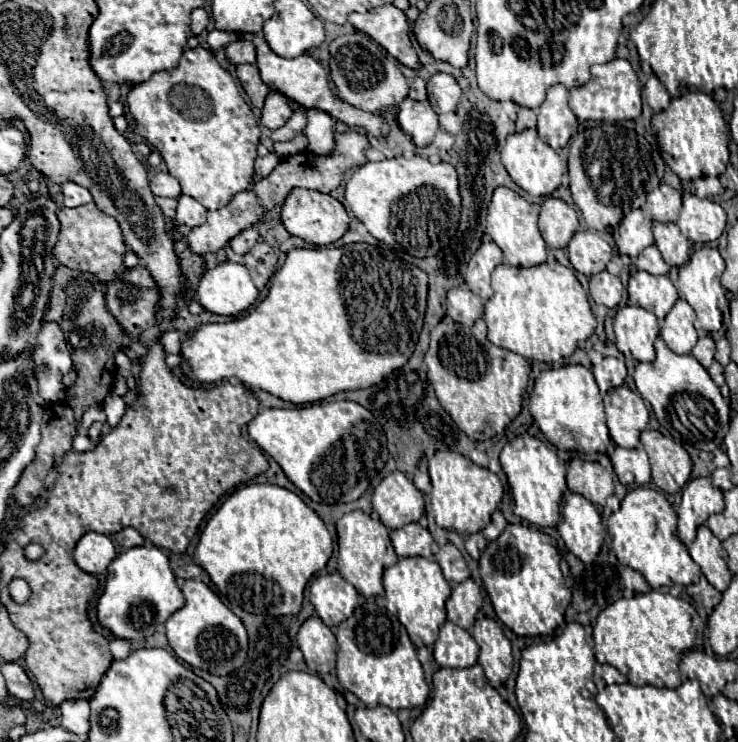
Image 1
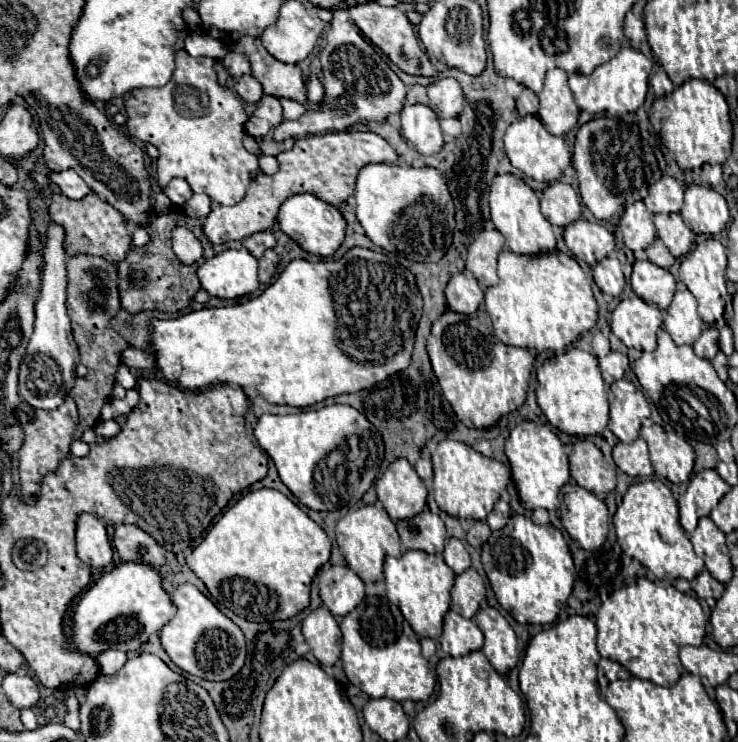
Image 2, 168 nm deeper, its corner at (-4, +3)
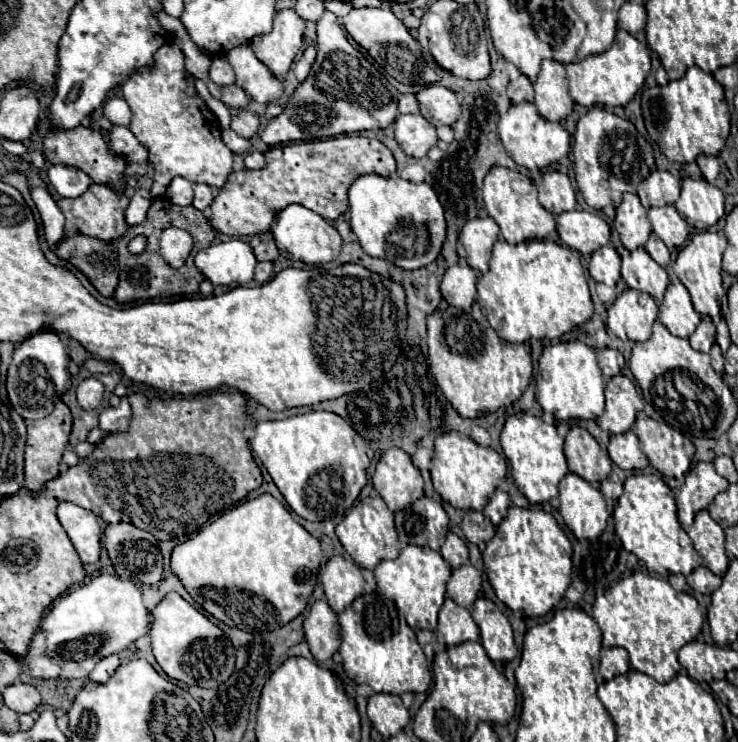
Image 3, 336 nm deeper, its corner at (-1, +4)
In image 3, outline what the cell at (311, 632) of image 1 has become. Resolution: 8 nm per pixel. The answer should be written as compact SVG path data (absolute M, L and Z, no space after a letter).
M325 599L315 601L303 621L305 639L309 649L317 661L327 661L339 649L341 635L339 635L339 621L333 609Z

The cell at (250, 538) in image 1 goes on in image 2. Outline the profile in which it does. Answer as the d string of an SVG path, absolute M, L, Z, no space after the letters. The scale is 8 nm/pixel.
M262 488L248 492L234 506L230 506L210 528L204 540L186 556L186 564L206 584L210 596L236 616L250 622L272 622L292 618L308 608L312 580L318 568L328 562L330 548L332 544L326 532L310 520L298 504L278 490Z

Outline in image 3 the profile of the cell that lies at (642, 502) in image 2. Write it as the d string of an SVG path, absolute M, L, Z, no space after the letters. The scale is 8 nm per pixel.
M643 473L627 477L623 485L623 495L619 497L613 511L613 521L615 533L621 539L623 547L629 553L637 555L637 559L645 563L647 571L667 579L671 573L689 575L693 569L701 565L701 557L697 555L689 535L677 521L673 491L665 485L663 479Z

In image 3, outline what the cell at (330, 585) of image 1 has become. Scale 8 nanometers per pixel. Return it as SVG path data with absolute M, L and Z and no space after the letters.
M331 557L325 569L319 573L319 581L325 589L325 597L331 609L337 615L363 593L361 569L343 557Z

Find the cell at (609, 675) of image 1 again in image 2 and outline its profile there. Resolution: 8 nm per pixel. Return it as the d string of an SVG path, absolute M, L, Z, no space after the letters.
M601 658L597 664L597 682L602 694L606 692L611 683L609 680L626 680L626 678L630 678L630 672L622 664L618 664L614 660Z

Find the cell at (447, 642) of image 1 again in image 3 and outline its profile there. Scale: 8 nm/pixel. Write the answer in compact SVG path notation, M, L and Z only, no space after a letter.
M445 599L439 611L437 639L447 647L455 647L465 641L479 641L479 627L465 607Z

